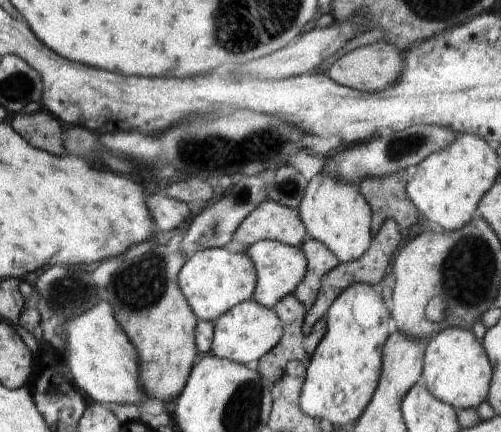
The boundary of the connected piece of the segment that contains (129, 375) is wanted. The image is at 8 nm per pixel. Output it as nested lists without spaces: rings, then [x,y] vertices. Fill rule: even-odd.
[[[109,303],[97,305],[67,320],[62,329],[66,336],[68,371],[73,383],[99,404],[137,404],[149,398],[138,383],[138,354],[127,335],[118,327]]]

